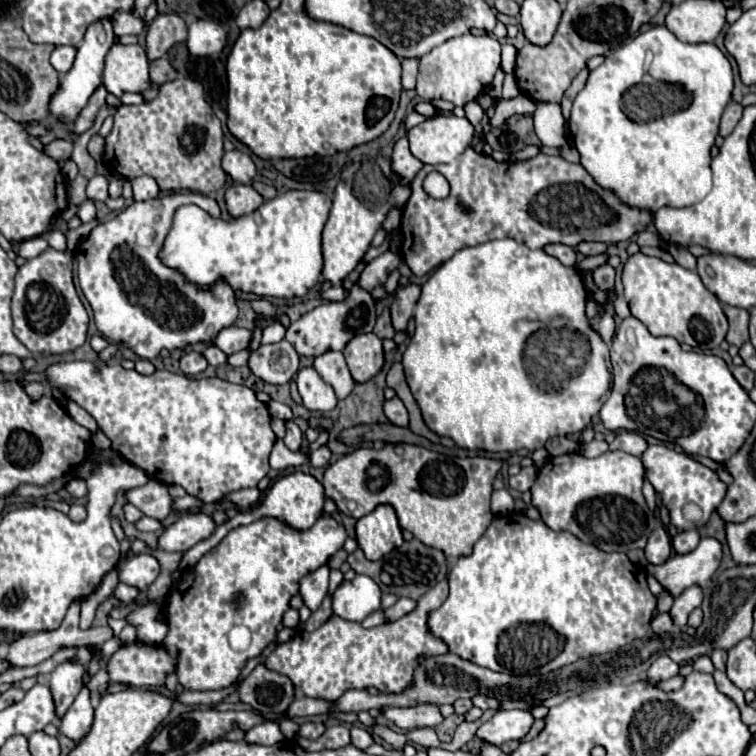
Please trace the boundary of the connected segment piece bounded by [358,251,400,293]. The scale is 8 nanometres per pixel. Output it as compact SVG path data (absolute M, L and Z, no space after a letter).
M392 251L382 253L380 257L372 259L372 261L364 267L364 271L362 271L360 277L358 277L358 287L364 289L364 291L368 291L368 293L374 291L376 287L382 287L382 285L386 283L388 275L390 275L398 265L400 265L400 257L398 257L396 253L392 253Z

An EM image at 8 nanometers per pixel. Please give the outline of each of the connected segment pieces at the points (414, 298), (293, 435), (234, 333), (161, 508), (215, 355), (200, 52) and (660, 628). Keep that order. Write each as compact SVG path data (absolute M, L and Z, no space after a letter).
M406 285L402 289L396 291L394 301L390 305L392 311L392 325L396 331L404 331L410 317L412 317L412 309L420 299L420 287L418 285Z
M286 421L286 437L284 437L286 447L296 453L296 451L302 449L302 439L304 439L304 435L298 429L298 425L294 421Z
M224 327L214 339L212 343L222 349L226 355L230 353L236 353L236 351L242 351L249 346L249 343L252 339L252 331L240 327Z
M150 479L142 487L134 487L134 489L124 491L124 497L148 517L164 519L170 515L172 497L168 495L168 487L156 479Z
M210 345L208 349L204 349L202 355L204 355L206 361L208 361L210 365L214 365L214 367L218 367L218 365L222 365L222 363L226 361L226 355L224 355L222 351L218 351L214 345Z
M198 19L188 27L186 39L188 51L196 57L212 57L220 55L226 45L226 31L222 25L206 19Z
M658 613L654 619L652 619L652 631L654 633L666 633L672 629L672 619L668 613Z

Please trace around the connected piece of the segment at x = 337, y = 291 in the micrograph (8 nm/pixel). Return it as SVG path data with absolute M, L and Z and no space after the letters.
M326 285L320 291L320 297L324 301L342 301L346 297L346 291L342 287L334 287L334 285Z

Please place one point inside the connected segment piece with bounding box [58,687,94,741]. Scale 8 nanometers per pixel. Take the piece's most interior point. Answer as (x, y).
(75, 723)

